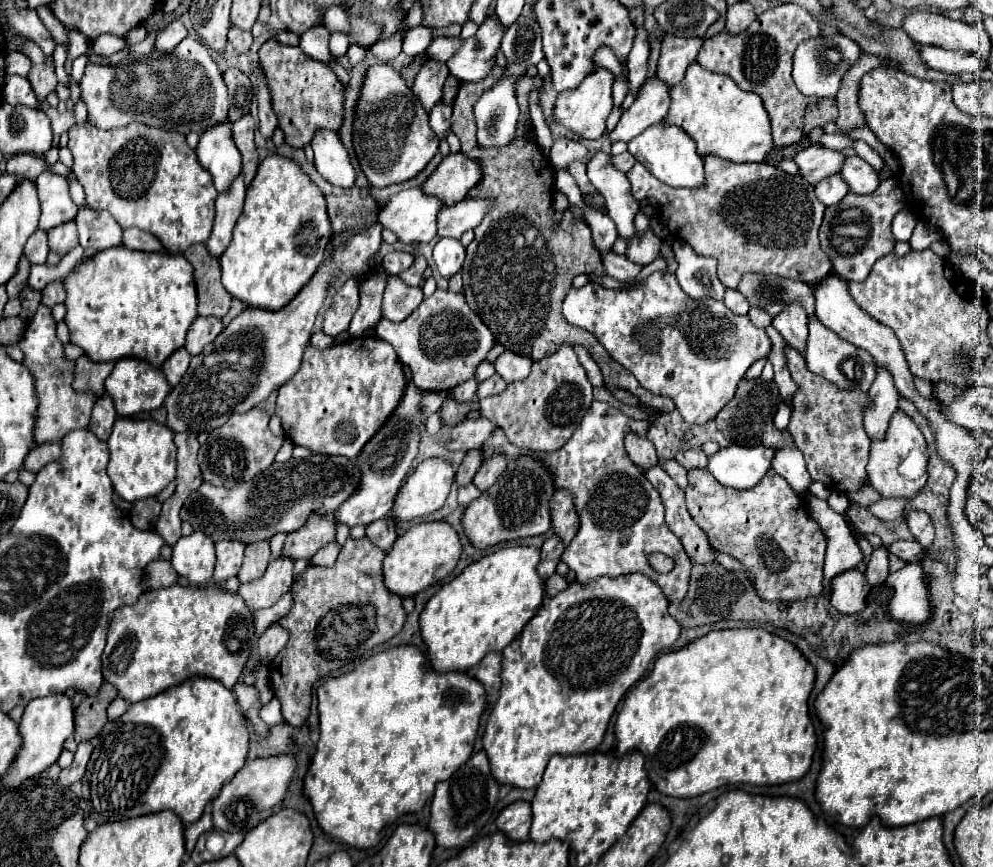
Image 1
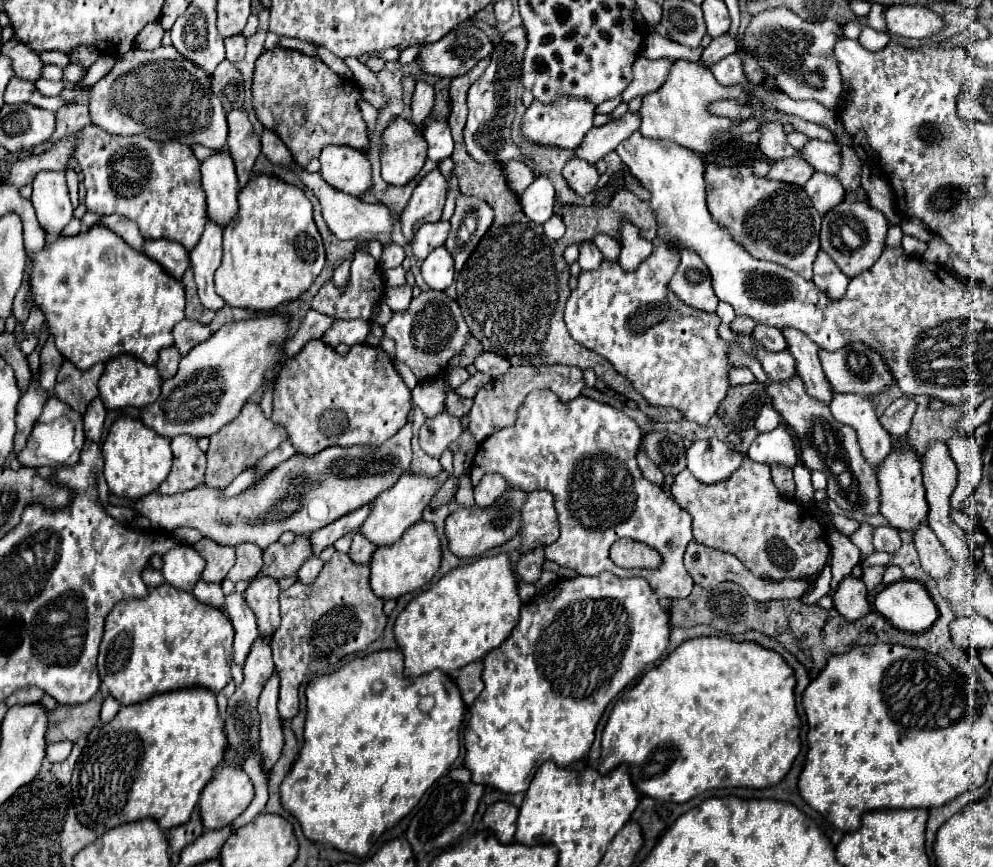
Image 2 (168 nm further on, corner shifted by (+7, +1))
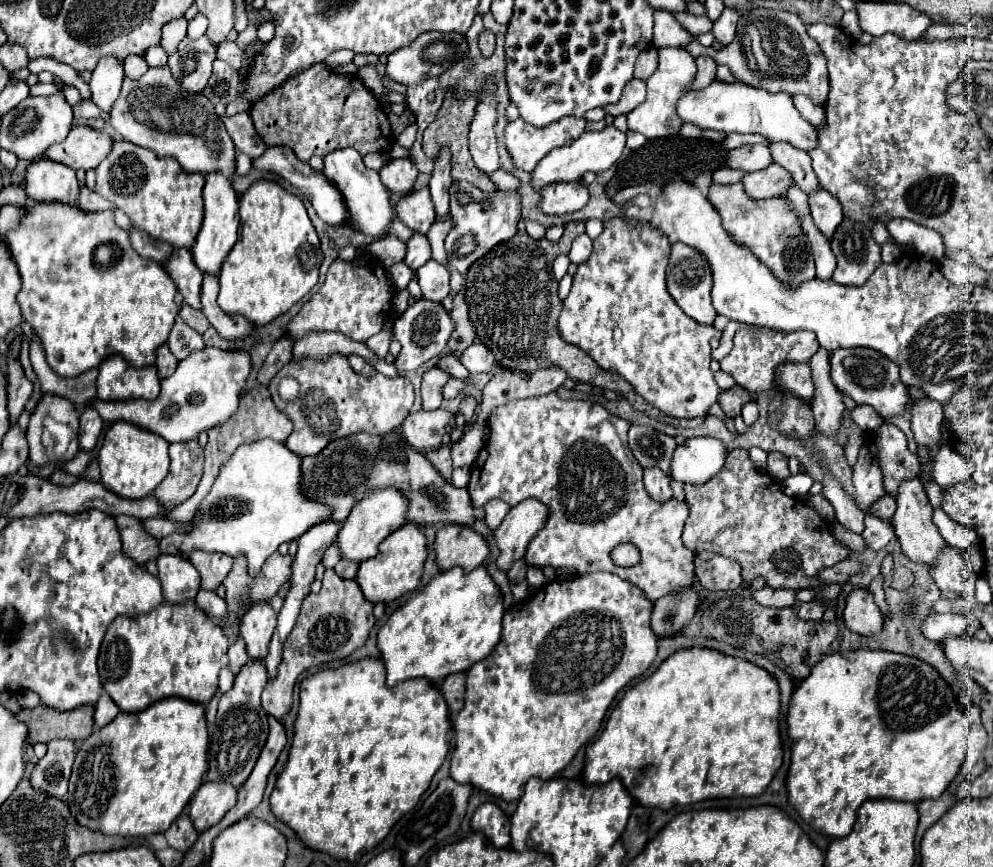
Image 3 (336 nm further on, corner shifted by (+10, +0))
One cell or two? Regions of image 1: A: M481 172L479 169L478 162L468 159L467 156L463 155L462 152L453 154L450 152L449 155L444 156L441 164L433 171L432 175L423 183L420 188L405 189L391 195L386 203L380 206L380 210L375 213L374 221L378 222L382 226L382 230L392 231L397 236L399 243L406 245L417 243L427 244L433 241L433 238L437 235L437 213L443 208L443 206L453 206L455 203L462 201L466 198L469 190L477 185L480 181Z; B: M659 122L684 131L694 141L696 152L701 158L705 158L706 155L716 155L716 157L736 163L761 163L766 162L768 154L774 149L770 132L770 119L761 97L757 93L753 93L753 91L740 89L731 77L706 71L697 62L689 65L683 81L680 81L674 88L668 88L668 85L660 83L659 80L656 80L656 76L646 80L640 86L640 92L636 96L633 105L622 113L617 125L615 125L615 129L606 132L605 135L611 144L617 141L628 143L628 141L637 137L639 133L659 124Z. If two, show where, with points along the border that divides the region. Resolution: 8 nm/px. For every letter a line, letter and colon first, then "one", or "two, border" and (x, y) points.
A: two, border (419, 188), (426, 194), (438, 198), (443, 205)
B: two, border (670, 88), (668, 90), (670, 103), (661, 119), (662, 121)

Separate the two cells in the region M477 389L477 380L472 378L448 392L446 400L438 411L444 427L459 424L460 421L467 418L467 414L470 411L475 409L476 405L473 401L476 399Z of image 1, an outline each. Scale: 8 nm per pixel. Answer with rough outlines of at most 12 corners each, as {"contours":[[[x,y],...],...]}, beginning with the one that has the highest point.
{"contours":[[[472,378],[452,390],[459,402],[473,402],[478,389]],[[450,390],[438,413],[444,427],[466,419],[473,402],[456,401]]]}

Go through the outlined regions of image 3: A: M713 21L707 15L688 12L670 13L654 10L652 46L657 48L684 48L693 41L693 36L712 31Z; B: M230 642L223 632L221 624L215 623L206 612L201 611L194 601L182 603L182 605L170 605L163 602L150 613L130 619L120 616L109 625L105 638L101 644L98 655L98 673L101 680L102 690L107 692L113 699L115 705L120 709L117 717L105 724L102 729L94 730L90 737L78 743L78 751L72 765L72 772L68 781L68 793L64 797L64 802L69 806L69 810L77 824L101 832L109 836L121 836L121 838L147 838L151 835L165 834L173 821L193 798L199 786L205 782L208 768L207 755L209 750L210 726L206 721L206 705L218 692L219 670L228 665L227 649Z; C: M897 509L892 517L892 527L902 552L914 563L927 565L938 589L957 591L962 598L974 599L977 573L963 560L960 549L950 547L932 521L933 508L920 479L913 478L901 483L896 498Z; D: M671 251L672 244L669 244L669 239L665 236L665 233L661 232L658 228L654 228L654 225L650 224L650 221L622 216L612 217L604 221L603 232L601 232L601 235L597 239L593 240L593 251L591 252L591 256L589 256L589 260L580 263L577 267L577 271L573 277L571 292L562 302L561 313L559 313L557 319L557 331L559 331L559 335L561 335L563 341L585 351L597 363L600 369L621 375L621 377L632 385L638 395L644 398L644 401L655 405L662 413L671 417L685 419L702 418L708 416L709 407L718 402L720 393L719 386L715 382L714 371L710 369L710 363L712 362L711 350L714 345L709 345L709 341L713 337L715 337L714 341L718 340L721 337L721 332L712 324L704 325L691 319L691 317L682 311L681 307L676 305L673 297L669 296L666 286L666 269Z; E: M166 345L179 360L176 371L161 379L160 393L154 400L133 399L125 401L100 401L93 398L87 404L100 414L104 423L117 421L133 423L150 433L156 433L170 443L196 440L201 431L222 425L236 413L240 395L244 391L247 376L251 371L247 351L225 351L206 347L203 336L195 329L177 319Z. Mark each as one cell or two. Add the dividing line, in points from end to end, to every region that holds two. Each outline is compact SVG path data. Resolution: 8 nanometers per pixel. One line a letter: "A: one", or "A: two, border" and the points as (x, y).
A: two, border (674, 14), (676, 20), (694, 35)
B: two, border (204, 706), (199, 702), (169, 696), (157, 700), (139, 712), (120, 712)
C: two, border (947, 545), (940, 553), (936, 563), (930, 568)
D: one
E: two, border (206, 348), (193, 350), (179, 361)

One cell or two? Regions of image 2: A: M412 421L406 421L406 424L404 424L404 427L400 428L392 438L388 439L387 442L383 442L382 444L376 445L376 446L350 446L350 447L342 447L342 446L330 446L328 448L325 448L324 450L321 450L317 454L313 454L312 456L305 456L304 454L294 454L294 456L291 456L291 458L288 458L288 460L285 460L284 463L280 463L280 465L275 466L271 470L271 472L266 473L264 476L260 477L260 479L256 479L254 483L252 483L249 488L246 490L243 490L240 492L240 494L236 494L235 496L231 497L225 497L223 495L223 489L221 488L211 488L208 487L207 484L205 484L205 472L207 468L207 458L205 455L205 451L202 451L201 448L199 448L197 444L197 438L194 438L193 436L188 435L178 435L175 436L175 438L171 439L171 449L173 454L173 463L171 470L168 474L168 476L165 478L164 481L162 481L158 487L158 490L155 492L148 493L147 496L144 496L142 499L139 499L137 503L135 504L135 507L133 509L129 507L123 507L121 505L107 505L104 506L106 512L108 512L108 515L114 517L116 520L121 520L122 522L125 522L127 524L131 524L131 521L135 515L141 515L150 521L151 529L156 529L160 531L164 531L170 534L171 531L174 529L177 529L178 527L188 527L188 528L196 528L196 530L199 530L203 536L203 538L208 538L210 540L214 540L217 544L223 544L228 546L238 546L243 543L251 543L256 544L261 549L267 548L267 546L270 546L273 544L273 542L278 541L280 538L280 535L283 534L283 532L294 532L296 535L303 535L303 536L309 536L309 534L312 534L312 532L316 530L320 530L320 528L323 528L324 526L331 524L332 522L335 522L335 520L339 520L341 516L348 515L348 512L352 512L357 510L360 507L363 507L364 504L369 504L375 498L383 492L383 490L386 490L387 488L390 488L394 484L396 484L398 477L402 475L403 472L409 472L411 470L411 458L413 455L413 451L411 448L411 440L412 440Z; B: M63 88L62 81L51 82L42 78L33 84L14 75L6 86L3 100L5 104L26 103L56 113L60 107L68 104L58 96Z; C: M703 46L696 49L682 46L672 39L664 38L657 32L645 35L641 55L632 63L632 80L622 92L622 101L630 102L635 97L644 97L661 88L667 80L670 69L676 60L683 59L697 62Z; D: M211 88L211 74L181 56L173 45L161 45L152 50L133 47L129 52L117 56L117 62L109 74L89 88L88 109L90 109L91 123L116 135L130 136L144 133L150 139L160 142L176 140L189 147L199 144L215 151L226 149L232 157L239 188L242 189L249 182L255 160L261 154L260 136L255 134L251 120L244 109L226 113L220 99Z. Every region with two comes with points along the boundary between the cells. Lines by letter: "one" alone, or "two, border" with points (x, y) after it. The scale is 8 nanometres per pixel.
A: two, border (204, 483), (199, 483), (189, 489), (171, 495), (163, 495), (156, 492)
B: two, border (35, 84), (35, 87), (42, 94), (57, 96)
C: two, border (640, 55), (649, 58), (670, 57), (675, 60)
D: two, border (227, 113), (227, 131), (226, 148)

